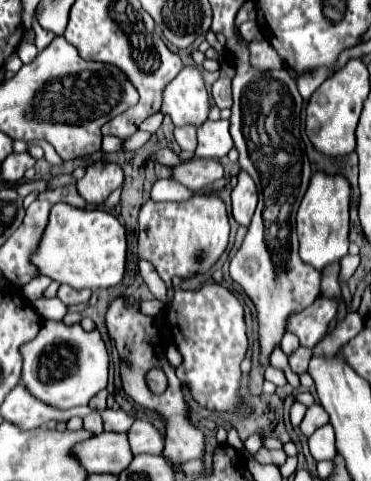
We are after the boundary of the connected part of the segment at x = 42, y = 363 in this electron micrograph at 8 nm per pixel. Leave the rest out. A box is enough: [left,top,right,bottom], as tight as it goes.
[21,320,109,410]

